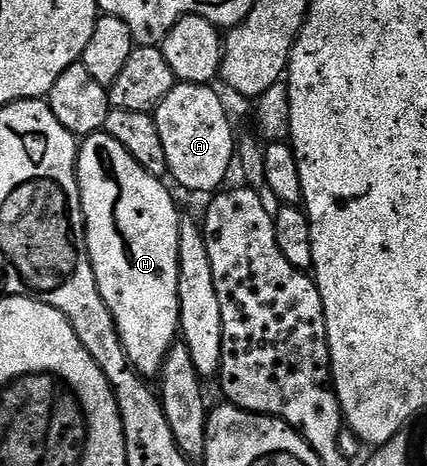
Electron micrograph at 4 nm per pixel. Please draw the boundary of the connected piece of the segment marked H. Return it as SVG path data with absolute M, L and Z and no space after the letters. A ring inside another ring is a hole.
M105 132L89 135L78 147L78 187L80 188L80 200L82 211L86 221L86 239L88 240L88 256L92 260L92 268L96 276L96 284L100 288L100 296L104 304L112 312L114 323L118 329L118 335L122 341L122 347L126 349L126 357L130 359L130 365L147 380L157 379L162 372L162 365L180 334L180 300L178 299L178 285L180 284L180 228L182 218L178 214L178 206L170 195L168 187L162 183L163 179L149 172L135 160L124 148L124 144L116 144L112 136Z

